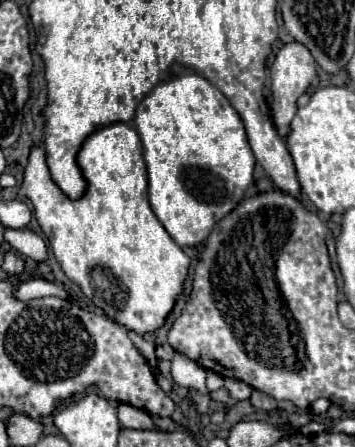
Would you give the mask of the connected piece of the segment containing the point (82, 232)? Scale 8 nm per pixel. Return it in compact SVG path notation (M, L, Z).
M115 122L109 126L99 126L87 140L83 142L77 164L83 172L87 188L83 196L69 198L61 192L61 188L53 182L45 150L35 144L31 146L29 162L25 166L25 178L19 186L19 194L25 194L33 206L35 216L49 238L53 254L61 264L63 272L81 286L83 294L103 310L117 324L135 330L137 334L155 332L171 312L187 276L189 258L187 254L171 240L163 224L153 214L147 200L147 168L143 162L143 146L137 130L133 130L125 122Z

